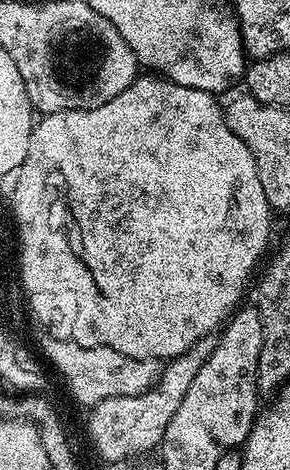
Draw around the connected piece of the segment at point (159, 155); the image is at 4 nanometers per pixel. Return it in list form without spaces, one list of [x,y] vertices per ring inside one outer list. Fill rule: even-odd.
[[[145,74],[139,75],[124,91],[120,94],[116,94],[116,98],[112,98],[112,102],[104,102],[104,106],[96,106],[88,110],[48,112],[35,123],[34,129],[30,132],[28,154],[22,163],[23,172],[22,179],[20,179],[18,183],[17,205],[18,216],[21,219],[22,241],[24,242],[23,264],[26,286],[30,289],[30,296],[34,298],[35,307],[39,310],[38,315],[40,319],[45,321],[48,316],[48,320],[50,318],[52,323],[59,324],[59,326],[67,332],[63,333],[65,333],[72,344],[79,344],[85,348],[107,348],[108,350],[116,350],[120,354],[128,354],[128,358],[136,358],[137,360],[169,362],[175,360],[180,354],[187,352],[196,342],[200,342],[200,338],[217,333],[219,329],[229,321],[235,309],[243,303],[242,295],[245,294],[246,287],[248,287],[249,284],[251,287],[252,277],[255,275],[254,267],[256,267],[258,263],[261,265],[264,257],[267,255],[266,247],[270,244],[270,216],[272,217],[272,209],[268,198],[264,198],[264,186],[260,186],[260,174],[256,170],[256,162],[252,158],[252,150],[248,150],[248,146],[240,138],[236,138],[236,134],[232,134],[232,130],[226,124],[226,114],[223,105],[221,103],[218,105],[217,102],[214,101],[217,99],[215,99],[211,93],[205,92],[204,90],[180,86],[176,82],[167,80],[158,74],[146,75],[150,76],[145,76]]]

